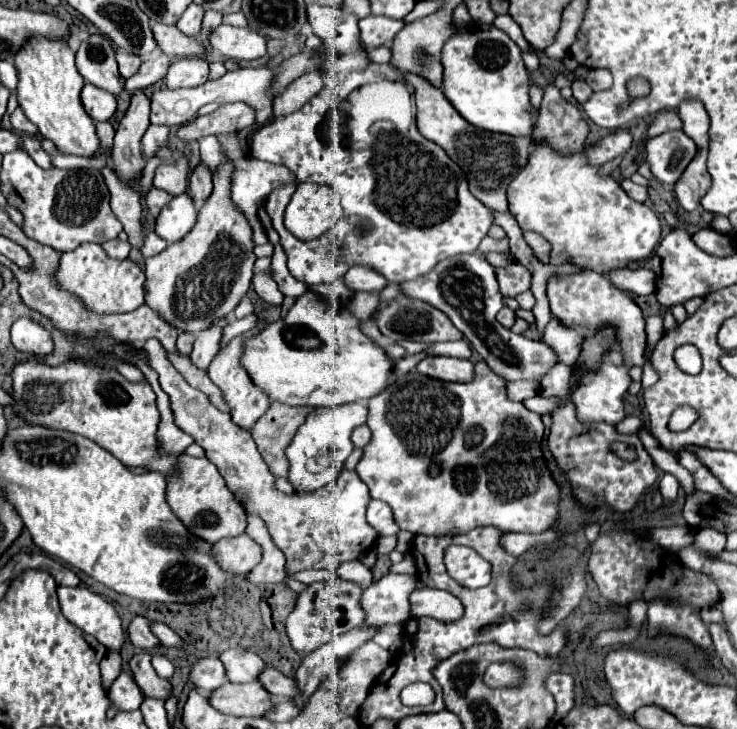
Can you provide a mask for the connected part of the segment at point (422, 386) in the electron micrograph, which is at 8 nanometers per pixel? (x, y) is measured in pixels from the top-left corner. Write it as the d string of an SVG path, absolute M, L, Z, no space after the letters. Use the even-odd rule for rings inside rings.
M479 362L479 364L475 364L475 380L469 384L453 384L453 382L443 382L443 380L435 380L429 376L421 376L417 372L409 372L409 374L399 376L385 392L381 392L369 400L367 426L371 428L373 438L363 452L363 458L357 466L357 474L369 486L371 498L379 498L391 506L395 524L401 530L407 530L411 534L425 534L425 536L457 536L457 534L465 534L477 526L489 526L489 524L497 526L501 530L507 530L507 532L543 532L551 526L551 522L555 520L555 514L557 514L559 488L553 482L553 478L547 470L547 462L541 454L541 438L545 434L545 426L541 424L541 418L535 412L527 410L521 402L511 402L507 398L505 386L507 386L507 382L501 380L501 376L497 376L485 362Z

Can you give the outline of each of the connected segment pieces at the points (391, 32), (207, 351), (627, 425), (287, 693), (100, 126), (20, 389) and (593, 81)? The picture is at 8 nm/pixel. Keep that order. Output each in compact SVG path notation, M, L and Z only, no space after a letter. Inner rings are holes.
M367 16L367 18L359 20L363 46L375 48L375 46L389 44L403 26L405 24L399 22L399 20L389 20L389 18L383 18L383 16Z
M221 318L213 324L209 324L209 328L201 330L197 334L193 352L191 352L191 362L197 364L199 368L207 368L209 362L215 358L215 354L221 348L221 338L223 338L223 328L229 324L227 318Z
M627 416L623 422L617 424L617 432L621 434L637 434L645 424L637 416Z
M265 668L265 672L259 676L259 682L265 686L265 690L269 690L273 696L279 696L279 698L291 700L291 698L297 698L299 694L295 678L285 676L275 668Z
M97 122L97 138L101 140L101 152L111 150L113 136L115 136L115 130L109 122Z
M37 360L21 362L13 368L15 412L29 424L81 434L105 450L113 452L125 466L141 466L165 476L177 474L179 454L161 454L157 442L159 410L155 392L147 382L127 382L119 372L109 372L81 360L61 366L47 366Z
M597 68L597 70L589 70L585 82L587 82L594 91L607 90L607 88L613 84L613 76L611 76L611 72L605 70L605 68Z

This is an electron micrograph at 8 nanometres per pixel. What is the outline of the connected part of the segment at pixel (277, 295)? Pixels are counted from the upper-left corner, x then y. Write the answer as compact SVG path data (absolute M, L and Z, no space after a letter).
M255 272L253 276L253 288L255 292L269 304L269 306L279 306L283 302L283 294L277 288L277 282L271 278L267 272Z

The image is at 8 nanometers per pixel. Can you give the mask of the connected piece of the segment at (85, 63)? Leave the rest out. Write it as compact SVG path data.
M91 34L89 40L81 42L77 50L77 70L97 88L103 88L111 94L123 92L125 78L117 70L115 46L107 36Z

